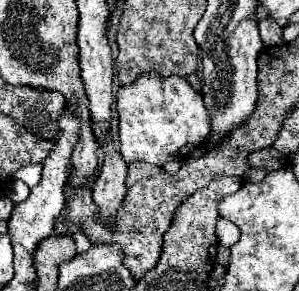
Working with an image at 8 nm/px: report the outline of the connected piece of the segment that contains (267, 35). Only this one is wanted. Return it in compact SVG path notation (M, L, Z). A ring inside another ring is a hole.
M269 19L259 21L259 35L261 35L261 41L263 41L265 47L283 43L283 29L279 25L275 25L273 21L269 21Z

